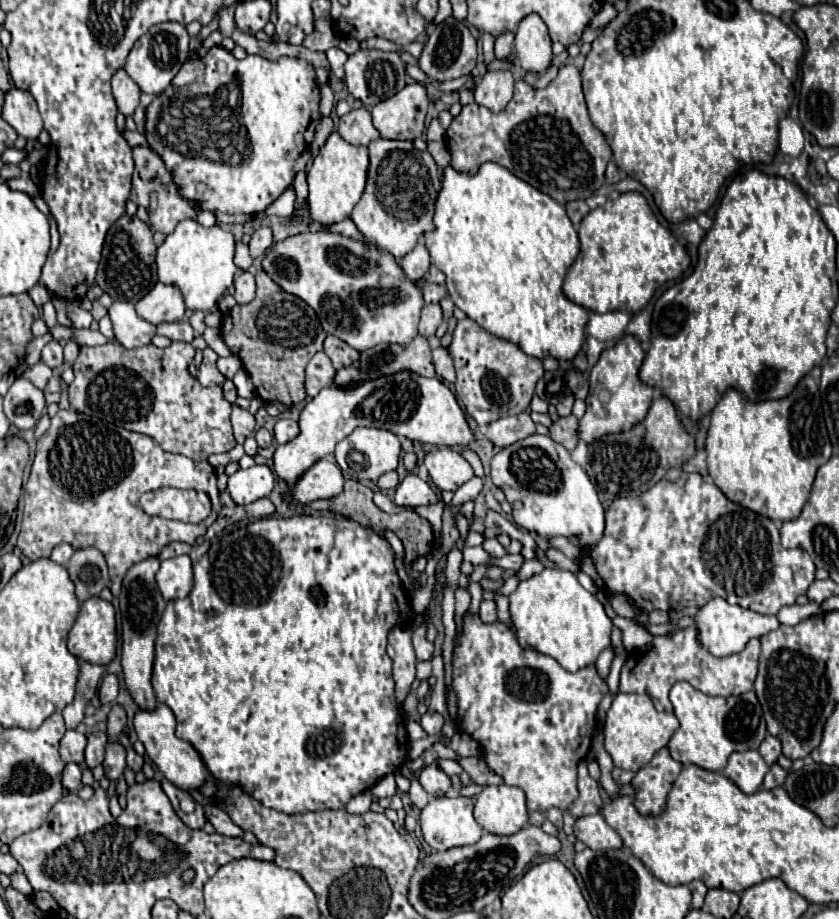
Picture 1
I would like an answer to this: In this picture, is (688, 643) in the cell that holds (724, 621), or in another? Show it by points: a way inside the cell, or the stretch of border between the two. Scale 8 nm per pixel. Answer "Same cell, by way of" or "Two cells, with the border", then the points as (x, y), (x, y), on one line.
Two cells, with the border (695, 625), (701, 644), (713, 656), (725, 657), (738, 654), (746, 648), (749, 640), (760, 639)

